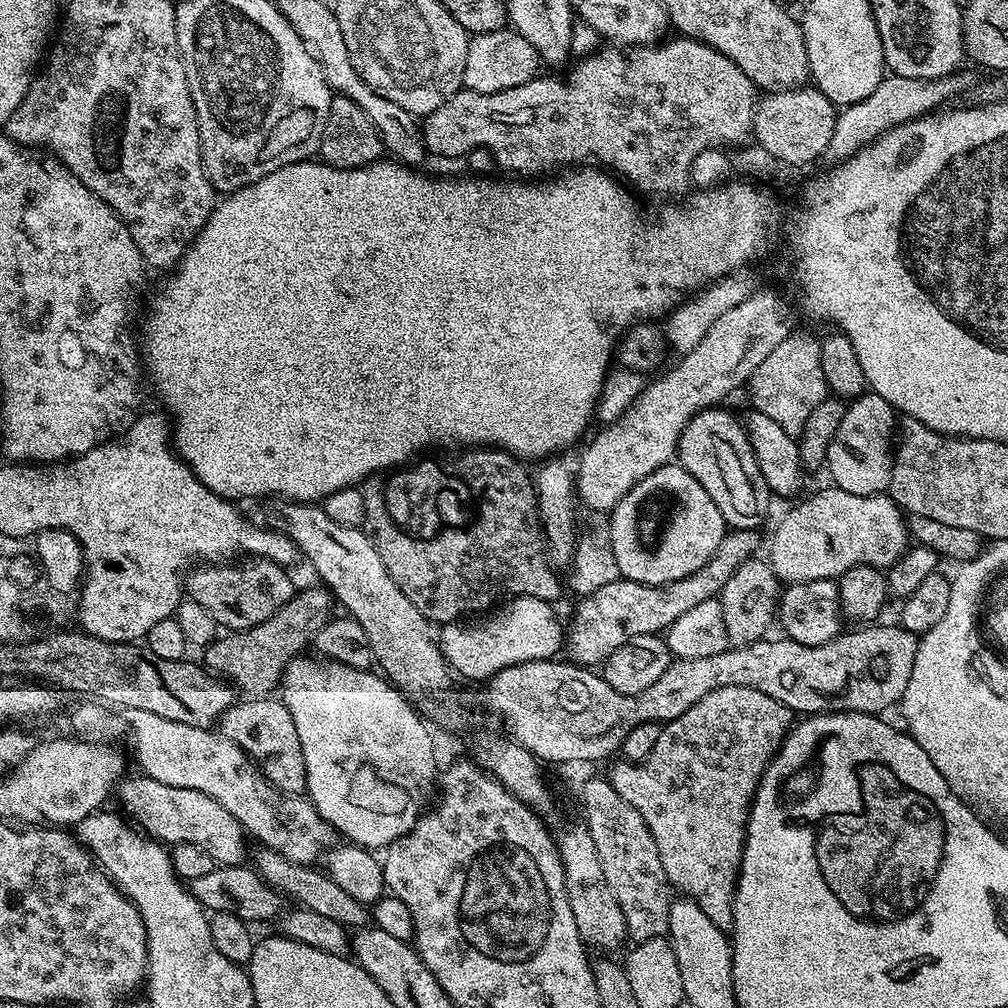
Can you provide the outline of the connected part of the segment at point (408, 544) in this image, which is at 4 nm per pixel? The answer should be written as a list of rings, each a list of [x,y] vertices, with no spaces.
[[[476,446],[465,452],[468,452],[465,456],[460,456],[457,460],[448,460],[444,465],[440,465],[436,460],[421,459],[416,462],[421,462],[421,464],[413,463],[403,470],[396,470],[385,475],[383,477],[385,480],[381,484],[379,475],[369,476],[362,484],[362,491],[366,498],[366,518],[362,525],[363,531],[368,533],[370,542],[374,542],[374,550],[378,550],[378,558],[382,558],[382,566],[386,566],[390,578],[394,578],[398,590],[402,590],[402,594],[406,594],[406,598],[410,598],[410,602],[418,606],[420,613],[436,626],[454,624],[473,614],[487,613],[497,602],[513,596],[529,596],[549,602],[556,602],[560,596],[560,584],[556,581],[556,576],[552,573],[553,567],[546,557],[546,541],[540,527],[540,512],[536,508],[534,480],[530,472],[524,469],[527,467],[517,457],[511,456],[508,452],[502,452],[498,448]]]

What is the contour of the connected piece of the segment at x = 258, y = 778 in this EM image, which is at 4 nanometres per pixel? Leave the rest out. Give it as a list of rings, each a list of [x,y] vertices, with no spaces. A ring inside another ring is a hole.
[[[100,702],[80,703],[84,704],[78,705],[72,712],[72,728],[76,731],[73,733],[79,739],[93,742],[118,742],[116,740],[124,735],[128,739],[129,746],[136,751],[136,760],[140,763],[139,771],[143,775],[154,778],[158,782],[166,782],[166,786],[185,788],[186,790],[202,790],[202,794],[214,798],[214,802],[222,802],[222,806],[226,806],[226,810],[230,810],[230,814],[234,814],[234,818],[238,818],[245,833],[253,841],[257,840],[257,845],[274,850],[278,854],[282,854],[282,858],[295,864],[312,866],[315,865],[314,862],[319,856],[321,859],[326,850],[337,843],[336,829],[331,828],[320,817],[311,800],[303,795],[287,796],[285,792],[278,791],[261,774],[255,762],[237,744],[220,735],[219,731],[212,728],[186,726],[183,722],[174,722],[152,714],[150,710],[134,710],[133,708],[117,710],[115,707],[105,706]]]

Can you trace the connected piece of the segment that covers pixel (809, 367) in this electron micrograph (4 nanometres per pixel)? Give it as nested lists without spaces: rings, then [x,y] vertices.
[[[791,333],[756,368],[746,390],[750,392],[751,407],[755,411],[774,419],[782,430],[798,438],[812,411],[829,395],[819,341],[806,334]]]

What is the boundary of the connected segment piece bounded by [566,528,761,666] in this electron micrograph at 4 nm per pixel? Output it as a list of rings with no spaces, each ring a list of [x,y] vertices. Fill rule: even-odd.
[[[738,528],[735,530],[725,531],[722,542],[718,550],[714,550],[712,557],[706,562],[706,566],[698,566],[694,574],[686,574],[686,578],[678,578],[674,582],[665,584],[639,584],[633,580],[619,579],[602,586],[599,590],[594,590],[588,596],[579,601],[580,605],[576,608],[576,613],[572,616],[572,625],[569,623],[566,628],[566,652],[568,652],[573,661],[581,666],[600,666],[604,661],[618,650],[618,646],[626,646],[630,638],[639,636],[654,636],[663,633],[682,614],[687,614],[694,610],[701,602],[717,599],[730,576],[748,559],[755,557],[758,550],[756,547],[760,544],[759,531],[750,528]]]

